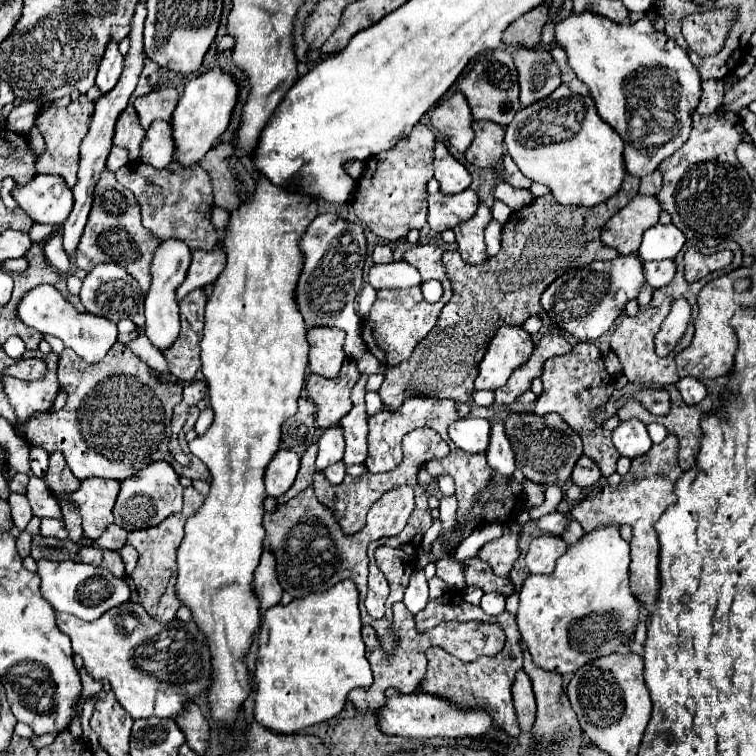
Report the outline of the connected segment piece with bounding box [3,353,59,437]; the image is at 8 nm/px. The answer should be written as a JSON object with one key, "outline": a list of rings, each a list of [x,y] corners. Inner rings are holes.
{"outline":[[[53,353],[41,355],[41,359],[47,363],[47,373],[43,379],[37,379],[33,383],[19,381],[13,377],[3,377],[5,393],[9,397],[9,403],[17,417],[17,435],[21,437],[21,425],[35,413],[45,413],[53,407],[53,401],[59,391],[57,381],[57,357]]]}

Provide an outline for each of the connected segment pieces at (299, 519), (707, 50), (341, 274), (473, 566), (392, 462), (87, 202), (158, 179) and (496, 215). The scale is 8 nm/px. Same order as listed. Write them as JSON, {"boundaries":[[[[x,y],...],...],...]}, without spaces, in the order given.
{"boundaries":[[[[407,485],[397,487],[391,493],[383,495],[377,501],[377,507],[373,505],[373,509],[367,515],[367,525],[357,535],[349,537],[341,531],[333,513],[317,501],[313,487],[301,491],[291,501],[279,505],[275,513],[265,513],[263,517],[263,525],[267,531],[265,547],[271,549],[277,557],[277,575],[281,587],[289,591],[293,597],[305,597],[317,591],[327,591],[327,585],[331,583],[351,579],[359,589],[361,621],[363,625],[371,625],[371,617],[365,613],[363,605],[365,581],[367,581],[367,547],[371,539],[393,537],[401,533],[403,527],[407,525],[411,511],[413,511],[413,489]]],[[[717,9],[693,13],[682,19],[682,34],[689,47],[701,55],[715,55],[723,49],[729,29],[737,19],[737,9]]],[[[317,215],[299,239],[303,255],[301,277],[295,287],[295,301],[303,315],[305,327],[337,327],[347,333],[345,353],[359,359],[367,347],[361,341],[361,321],[355,313],[355,295],[361,289],[363,263],[367,253],[365,233],[361,225],[341,221],[337,215]]],[[[477,557],[469,559],[469,569],[465,571],[465,575],[467,585],[479,587],[484,593],[497,591],[503,595],[511,595],[515,589],[509,577],[497,577],[485,563],[477,561]]],[[[409,397],[409,401],[405,401],[405,405],[401,405],[401,409],[397,413],[389,413],[387,409],[379,411],[377,415],[369,417],[369,435],[367,435],[369,457],[365,461],[365,467],[371,473],[385,473],[385,471],[395,469],[403,459],[403,453],[401,453],[403,435],[407,435],[409,431],[413,431],[417,427],[431,427],[445,439],[447,425],[451,421],[455,421],[457,417],[459,415],[455,413],[455,401],[431,399],[431,397]]],[[[137,3],[135,7],[135,13],[131,17],[131,33],[129,33],[129,41],[131,41],[131,47],[125,55],[125,69],[119,77],[119,83],[113,87],[111,93],[103,95],[97,99],[95,103],[95,113],[93,113],[93,119],[91,119],[91,127],[89,127],[89,133],[87,137],[83,139],[81,143],[81,159],[79,159],[79,181],[75,183],[73,187],[73,195],[75,195],[75,205],[73,205],[73,211],[71,215],[67,217],[67,221],[63,223],[63,249],[67,251],[67,255],[73,255],[75,249],[77,249],[77,243],[79,243],[79,237],[85,229],[85,223],[87,223],[87,215],[91,211],[91,203],[93,203],[93,189],[99,181],[99,175],[101,171],[105,169],[105,161],[107,161],[107,155],[111,151],[111,145],[113,145],[113,133],[115,133],[115,123],[117,123],[117,117],[125,111],[127,107],[127,101],[131,97],[131,93],[135,91],[137,87],[137,81],[139,81],[139,75],[143,71],[143,59],[145,59],[145,53],[143,53],[143,21],[145,21],[145,15],[147,15],[147,5],[145,3]]],[[[137,161],[121,167],[115,173],[115,179],[135,195],[141,207],[143,227],[149,229],[159,239],[181,237],[193,251],[213,249],[219,243],[219,233],[211,223],[213,209],[211,183],[209,175],[199,167],[199,163],[183,167],[179,161],[173,161],[165,169],[153,169]]],[[[495,201],[493,207],[491,207],[491,213],[493,213],[493,219],[503,225],[503,223],[507,223],[507,219],[509,219],[509,215],[511,215],[511,209],[509,209],[505,203]]]]}

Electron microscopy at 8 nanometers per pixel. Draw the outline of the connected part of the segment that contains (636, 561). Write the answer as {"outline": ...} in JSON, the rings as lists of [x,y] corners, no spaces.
{"outline":[[[667,435],[665,441],[653,445],[649,453],[635,457],[631,461],[629,473],[621,479],[621,483],[613,489],[609,485],[593,487],[573,509],[571,515],[581,523],[585,533],[591,533],[601,527],[609,525],[631,525],[633,537],[631,537],[631,567],[629,567],[629,589],[635,595],[635,599],[647,607],[655,605],[657,589],[659,589],[659,541],[657,533],[653,533],[655,521],[663,515],[667,505],[673,505],[675,493],[673,485],[677,477],[683,473],[677,465],[677,437]]]}

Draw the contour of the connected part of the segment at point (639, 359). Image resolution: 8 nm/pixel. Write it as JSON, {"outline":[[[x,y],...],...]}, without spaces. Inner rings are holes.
{"outline":[[[683,251],[675,257],[677,261],[677,273],[673,277],[673,281],[661,289],[655,289],[653,291],[653,297],[651,297],[651,303],[647,307],[639,307],[637,315],[635,317],[629,317],[629,315],[623,315],[611,335],[611,349],[617,353],[617,357],[621,359],[621,365],[623,365],[623,375],[633,381],[633,383],[657,383],[657,385],[669,385],[669,383],[677,383],[679,381],[679,375],[677,375],[677,369],[675,369],[675,355],[677,353],[669,353],[667,357],[657,357],[655,355],[655,345],[653,345],[653,339],[659,331],[659,325],[663,323],[663,319],[667,317],[669,313],[669,307],[675,299],[679,297],[685,297],[689,301],[689,305],[693,307],[691,311],[691,319],[697,315],[697,293],[699,289],[703,287],[703,283],[687,283],[683,279]]]}

